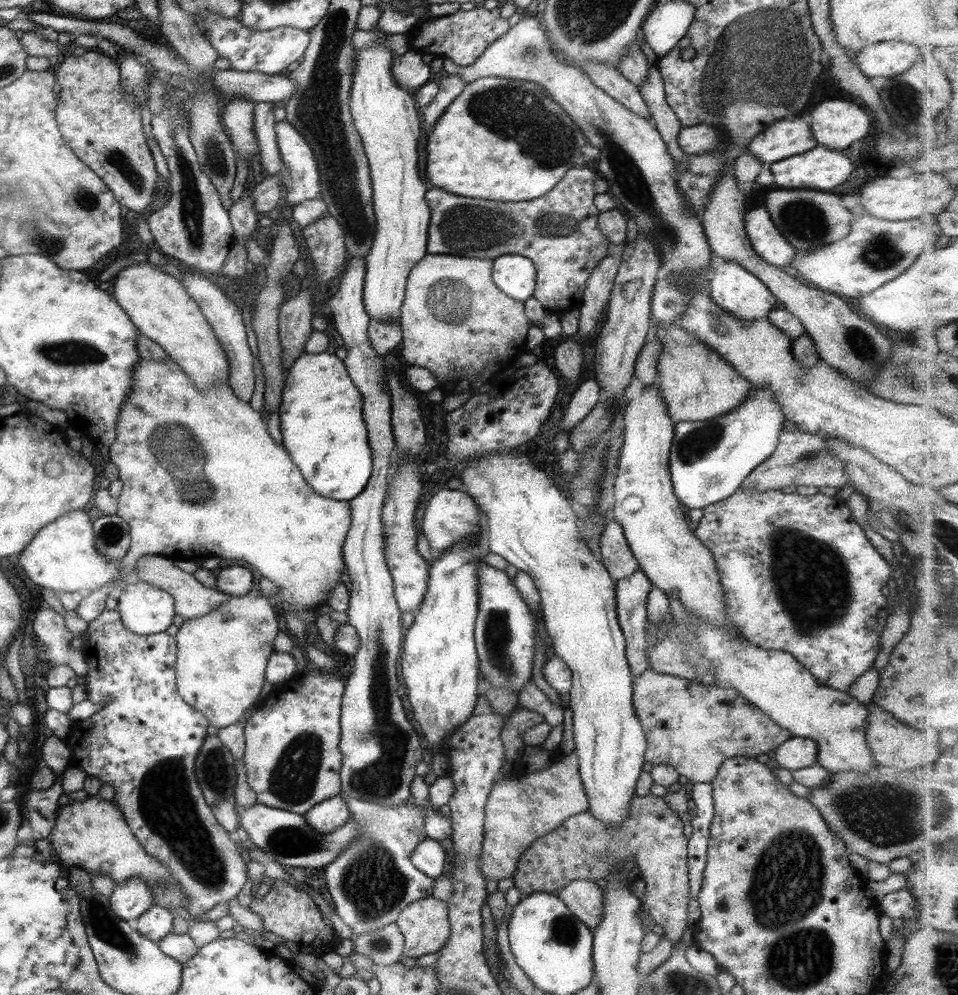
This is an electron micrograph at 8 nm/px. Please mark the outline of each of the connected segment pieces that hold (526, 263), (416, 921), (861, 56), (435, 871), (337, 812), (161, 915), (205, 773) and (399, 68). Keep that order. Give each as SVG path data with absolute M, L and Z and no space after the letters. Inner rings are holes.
M501 254L493 258L494 284L506 296L523 303L533 296L536 284L534 263L521 254Z
M432 896L411 902L395 924L405 938L403 955L410 958L438 952L451 935L447 904Z
M878 42L860 49L853 58L856 58L862 75L888 78L906 72L916 62L916 56L923 51L906 42Z
M429 837L422 841L412 853L413 865L430 878L438 878L446 866L446 852L440 841Z
M340 796L327 798L314 805L304 814L306 824L318 833L328 834L344 826L351 814L345 800Z
M152 905L134 925L136 930L146 938L159 942L172 933L174 914L164 907Z
M208 735L204 739L195 760L195 775L200 790L203 792L206 802L211 806L216 820L233 836L240 828L238 826L240 824L239 813L235 803L235 784L237 782L235 761L233 754L222 744L217 735Z
M410 48L408 52L392 60L392 75L398 87L410 92L432 80L428 63L422 61L422 54Z

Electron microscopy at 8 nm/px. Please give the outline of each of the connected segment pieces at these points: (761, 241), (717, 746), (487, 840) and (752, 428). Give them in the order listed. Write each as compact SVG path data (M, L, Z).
M765 206L746 211L744 225L756 254L772 266L780 269L796 256L797 250L774 226Z
M647 669L633 679L633 704L635 713L647 738L645 760L653 765L670 764L686 776L689 784L707 783L714 780L722 763L727 758L745 756L756 758L778 748L784 741L790 740L793 734L778 726L767 714L756 705L750 704L734 688L720 688L718 684L709 685L699 680L686 680L677 676L660 674Z
M576 751L555 753L551 765L542 770L498 778L485 804L485 834L479 854L479 869L487 880L510 878L523 852L534 840L555 832L567 818L588 810L589 800L580 776Z
M753 387L746 400L725 415L705 421L677 422L674 425L674 438L669 454L669 469L674 492L678 500L690 509L704 509L734 494L746 477L767 458L772 456L779 443L780 433L784 430L787 418L781 411L775 394L766 387Z

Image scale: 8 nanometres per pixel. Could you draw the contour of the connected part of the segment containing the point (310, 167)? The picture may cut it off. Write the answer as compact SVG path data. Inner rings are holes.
M286 120L275 124L275 134L282 162L289 172L289 189L285 196L286 205L294 207L299 202L315 199L320 192L320 173L317 162L314 160L314 152L306 143L306 139Z

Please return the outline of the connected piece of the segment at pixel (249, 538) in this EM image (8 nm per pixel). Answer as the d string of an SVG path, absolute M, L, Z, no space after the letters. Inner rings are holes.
M138 358L135 367L131 372L131 387L126 393L124 402L120 405L117 418L116 438L109 446L109 462L116 465L119 470L119 479L122 480L123 489L117 502L115 515L122 518L129 525L131 543L130 548L122 560L122 573L124 582L122 584L108 584L106 588L98 588L91 593L85 593L83 600L75 610L79 616L90 623L98 618L99 614L106 609L106 600L119 595L122 585L130 585L136 582L136 564L148 555L161 555L174 562L195 562L199 564L201 560L216 556L219 559L243 560L259 570L262 578L274 582L278 586L278 595L274 602L282 604L288 610L293 609L298 612L310 611L315 616L316 608L321 605L328 605L328 598L331 591L342 583L342 575L347 572L343 560L343 544L346 540L348 529L351 527L349 501L334 500L326 498L314 492L314 489L306 482L301 470L294 464L290 454L280 446L278 442L270 436L267 423L264 423L260 412L254 411L249 403L238 398L229 384L215 382L209 389L198 390L189 376L171 359L164 361L152 361Z

